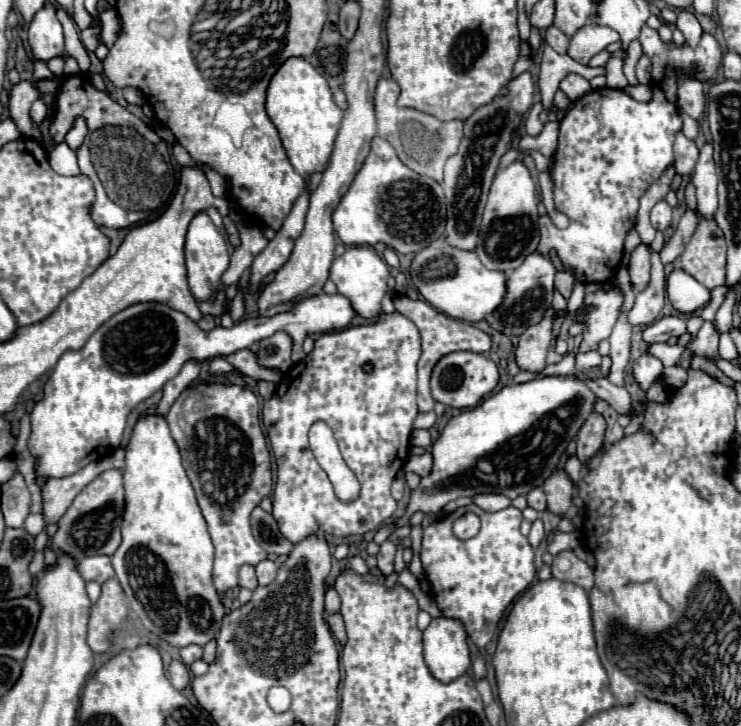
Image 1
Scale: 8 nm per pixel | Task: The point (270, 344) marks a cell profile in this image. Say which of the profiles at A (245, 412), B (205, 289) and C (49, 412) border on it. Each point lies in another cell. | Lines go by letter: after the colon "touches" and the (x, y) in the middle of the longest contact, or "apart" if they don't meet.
A: apart
B: apart
C: touches (289, 335)

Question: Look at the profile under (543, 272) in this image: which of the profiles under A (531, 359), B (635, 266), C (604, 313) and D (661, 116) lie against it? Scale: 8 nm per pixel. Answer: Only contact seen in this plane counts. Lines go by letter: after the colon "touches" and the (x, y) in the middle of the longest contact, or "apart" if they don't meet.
A: touches (535, 324)
B: apart
C: apart
D: touches (541, 254)

